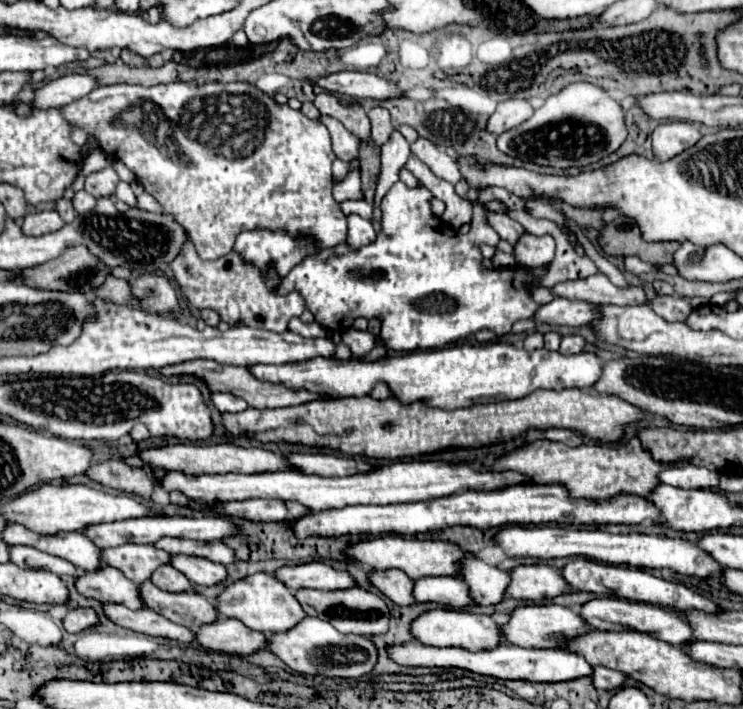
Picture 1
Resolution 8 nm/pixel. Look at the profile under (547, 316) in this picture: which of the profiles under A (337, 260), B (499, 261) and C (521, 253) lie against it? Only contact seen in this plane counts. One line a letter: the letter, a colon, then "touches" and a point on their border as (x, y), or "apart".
A: touches (534, 311)
B: apart
C: apart

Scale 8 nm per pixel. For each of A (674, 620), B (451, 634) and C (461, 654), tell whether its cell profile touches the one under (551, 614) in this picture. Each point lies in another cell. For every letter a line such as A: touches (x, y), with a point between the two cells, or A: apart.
A: touches (583, 619)
B: touches (500, 633)
C: touches (531, 647)

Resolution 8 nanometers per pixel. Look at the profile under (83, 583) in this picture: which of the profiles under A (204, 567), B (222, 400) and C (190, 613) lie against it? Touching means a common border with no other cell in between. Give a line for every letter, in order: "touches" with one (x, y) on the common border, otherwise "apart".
A: apart
B: apart
C: touches (140, 595)

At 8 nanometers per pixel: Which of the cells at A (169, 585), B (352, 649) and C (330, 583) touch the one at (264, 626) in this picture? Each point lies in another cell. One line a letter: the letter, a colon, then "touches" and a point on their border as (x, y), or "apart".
A: apart
B: touches (287, 629)
C: touches (281, 583)

